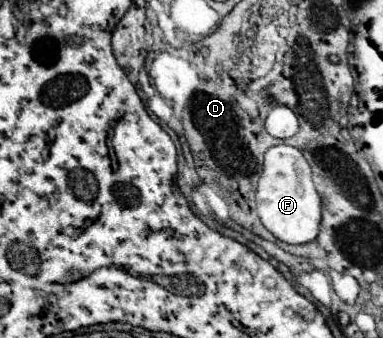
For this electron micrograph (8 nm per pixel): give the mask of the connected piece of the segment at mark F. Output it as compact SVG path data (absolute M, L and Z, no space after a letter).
M279 144L265 152L263 174L257 186L257 212L263 226L285 244L305 244L317 236L321 198L313 186L311 168L297 148Z

